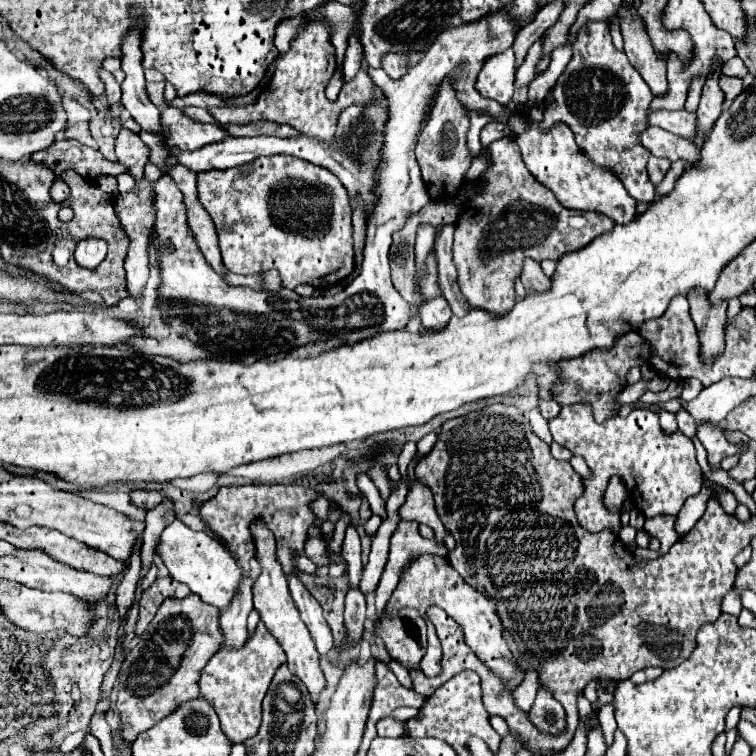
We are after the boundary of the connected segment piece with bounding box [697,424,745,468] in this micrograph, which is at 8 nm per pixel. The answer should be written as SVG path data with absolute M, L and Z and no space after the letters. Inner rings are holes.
M697 424L697 438L701 440L701 444L705 446L707 454L709 454L709 464L711 466L719 466L719 462L725 458L725 456L731 456L731 454L741 454L745 448L737 446L737 444L731 444L727 440L727 434L721 424L717 424L717 428L709 428L709 424Z

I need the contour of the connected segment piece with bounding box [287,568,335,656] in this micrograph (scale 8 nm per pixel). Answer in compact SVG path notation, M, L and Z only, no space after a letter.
M291 568L287 572L287 582L289 582L289 590L291 590L291 598L295 600L295 606L301 612L301 620L305 622L305 626L309 628L315 648L321 656L327 656L333 650L333 636L331 630L323 618L323 610L319 606L319 602L307 592L307 588L303 586L303 582L297 576L297 568Z

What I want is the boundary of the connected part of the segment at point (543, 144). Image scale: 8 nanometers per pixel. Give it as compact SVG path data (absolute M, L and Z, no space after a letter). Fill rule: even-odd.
M523 116L525 122L525 132L515 136L515 142L523 154L523 162L529 168L529 172L543 184L547 186L557 200L571 210L593 210L601 212L609 218L613 218L617 224L627 224L633 220L637 212L637 202L625 192L625 186L613 172L593 164L577 148L577 142L573 138L573 132L567 124L553 124L549 132L541 130L541 120L533 120L531 116Z

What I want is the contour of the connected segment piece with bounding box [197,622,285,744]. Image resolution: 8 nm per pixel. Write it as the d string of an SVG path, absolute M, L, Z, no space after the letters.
M259 622L255 634L247 638L247 644L237 650L225 646L219 648L205 666L205 672L201 672L201 680L197 682L201 698L215 708L221 720L221 730L231 742L245 742L257 734L257 728L261 724L263 696L271 684L275 670L283 662L285 650L277 644L277 640L273 640L273 634L265 628L265 624Z

